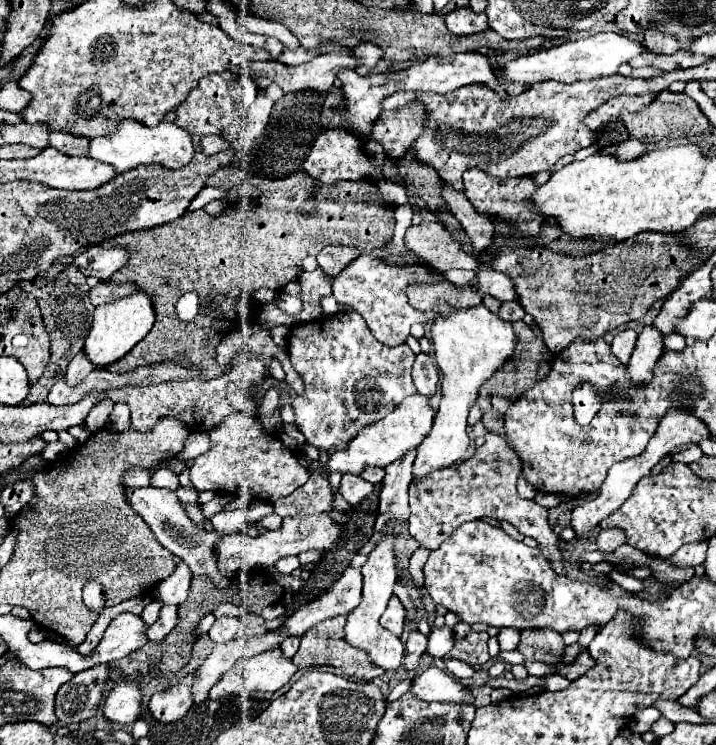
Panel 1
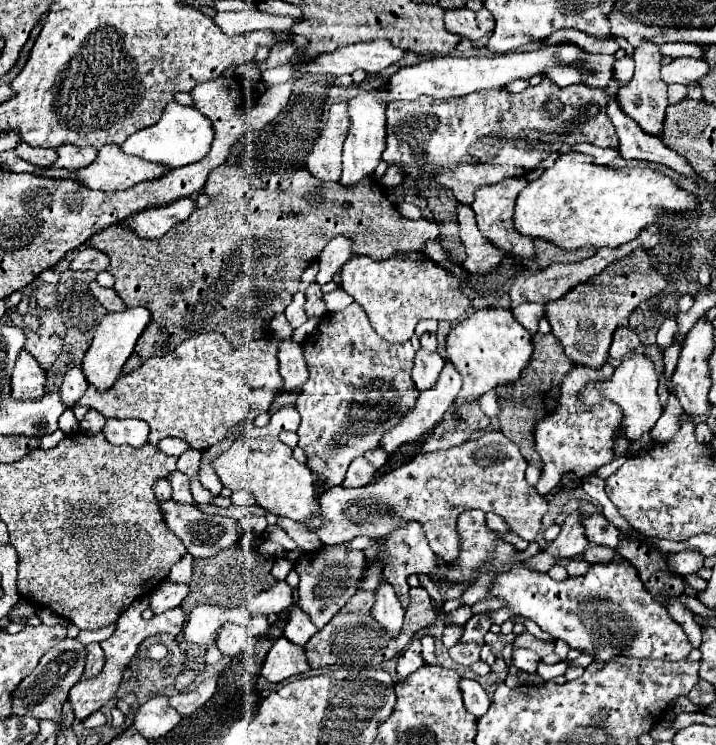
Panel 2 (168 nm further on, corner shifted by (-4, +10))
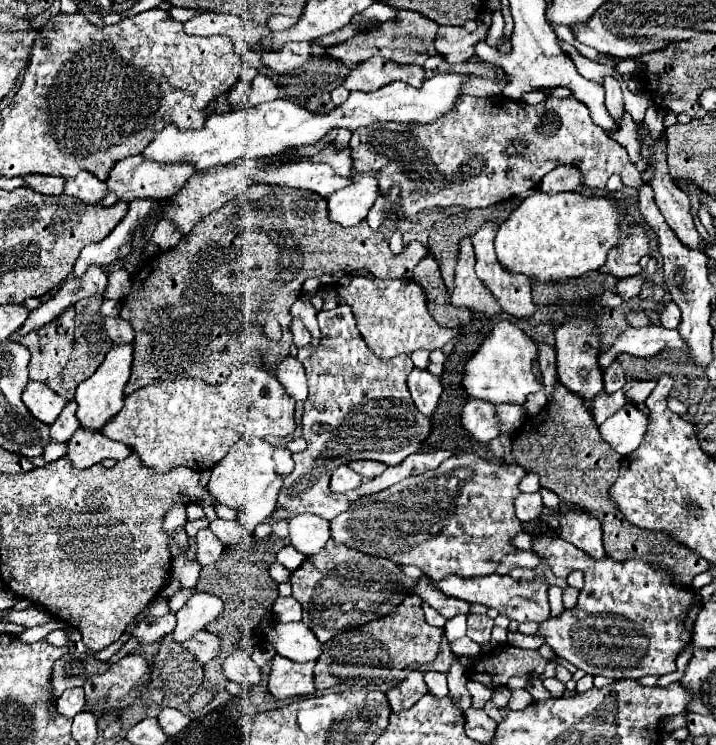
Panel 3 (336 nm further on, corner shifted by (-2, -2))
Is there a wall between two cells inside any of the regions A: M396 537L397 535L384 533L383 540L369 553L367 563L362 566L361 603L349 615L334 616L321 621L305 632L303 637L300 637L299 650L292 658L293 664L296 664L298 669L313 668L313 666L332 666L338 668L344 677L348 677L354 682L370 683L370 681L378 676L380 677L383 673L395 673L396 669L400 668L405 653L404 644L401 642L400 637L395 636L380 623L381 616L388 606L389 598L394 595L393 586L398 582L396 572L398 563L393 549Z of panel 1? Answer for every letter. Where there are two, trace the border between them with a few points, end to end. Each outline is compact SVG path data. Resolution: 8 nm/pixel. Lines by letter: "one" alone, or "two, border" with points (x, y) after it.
A: two, border (347, 615), (343, 630), (344, 639), (355, 647), (360, 648), (375, 664), (387, 671)

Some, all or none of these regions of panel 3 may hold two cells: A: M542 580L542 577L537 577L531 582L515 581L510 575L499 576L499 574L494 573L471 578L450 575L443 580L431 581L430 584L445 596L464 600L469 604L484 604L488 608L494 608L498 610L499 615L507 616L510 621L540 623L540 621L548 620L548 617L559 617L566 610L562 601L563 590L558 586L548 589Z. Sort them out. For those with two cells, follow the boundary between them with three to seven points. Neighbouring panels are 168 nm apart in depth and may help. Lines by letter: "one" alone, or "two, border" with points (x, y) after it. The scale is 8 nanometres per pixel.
A: two, border (548, 589), (547, 600), (550, 616)

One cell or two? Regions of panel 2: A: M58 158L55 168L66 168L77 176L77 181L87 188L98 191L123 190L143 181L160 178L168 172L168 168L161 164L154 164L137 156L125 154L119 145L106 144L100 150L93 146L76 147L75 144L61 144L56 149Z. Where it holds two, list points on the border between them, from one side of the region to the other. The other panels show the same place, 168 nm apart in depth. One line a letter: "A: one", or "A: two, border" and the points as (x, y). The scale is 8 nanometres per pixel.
A: two, border (98, 150), (96, 157), (91, 163), (83, 167), (69, 169)

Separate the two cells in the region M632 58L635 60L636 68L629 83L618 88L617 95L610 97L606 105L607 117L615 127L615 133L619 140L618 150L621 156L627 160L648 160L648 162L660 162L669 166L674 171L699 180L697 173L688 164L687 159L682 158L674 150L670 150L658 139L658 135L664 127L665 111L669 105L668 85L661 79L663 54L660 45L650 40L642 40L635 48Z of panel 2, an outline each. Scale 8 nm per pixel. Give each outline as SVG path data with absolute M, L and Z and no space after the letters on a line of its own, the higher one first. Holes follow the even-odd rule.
M642 40L634 52L632 55L636 63L634 74L628 84L618 88L615 99L625 115L635 120L642 131L658 136L664 127L665 111L669 105L667 102L668 85L663 82L660 75L664 55L661 53L660 45L650 40Z
M610 97L608 105L606 105L606 112L615 127L615 133L619 140L618 150L624 159L660 162L685 177L699 180L697 173L693 171L687 159L667 148L658 139L658 136L652 136L642 131L637 122L626 116L625 112L621 110L615 97Z

